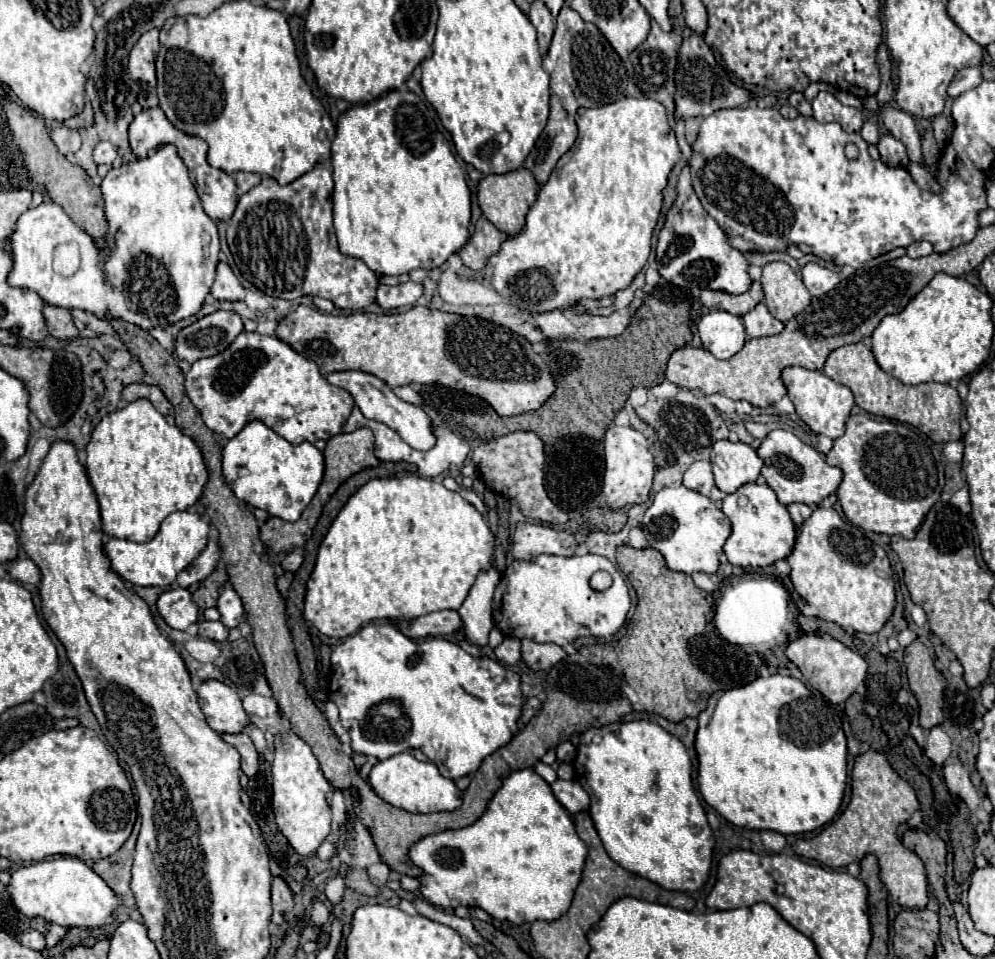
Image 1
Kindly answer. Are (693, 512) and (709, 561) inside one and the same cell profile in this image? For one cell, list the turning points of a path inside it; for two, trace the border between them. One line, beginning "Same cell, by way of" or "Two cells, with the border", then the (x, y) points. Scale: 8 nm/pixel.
Same cell, by way of (696, 536)

